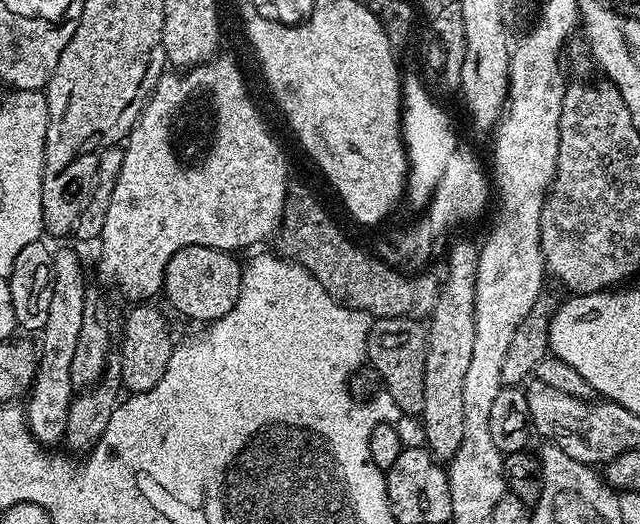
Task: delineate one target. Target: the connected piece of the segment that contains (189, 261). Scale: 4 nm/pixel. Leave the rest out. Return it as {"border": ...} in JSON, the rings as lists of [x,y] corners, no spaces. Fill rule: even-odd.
{"border":[[[187,246],[174,252],[174,256],[170,256],[170,264],[166,264],[163,297],[168,297],[169,304],[178,313],[185,314],[186,317],[193,318],[196,322],[204,322],[203,324],[217,322],[219,318],[226,316],[226,312],[230,312],[230,308],[234,308],[234,304],[238,300],[242,266],[239,261],[236,263],[236,257],[235,253],[227,250],[206,248],[205,246]]]}

